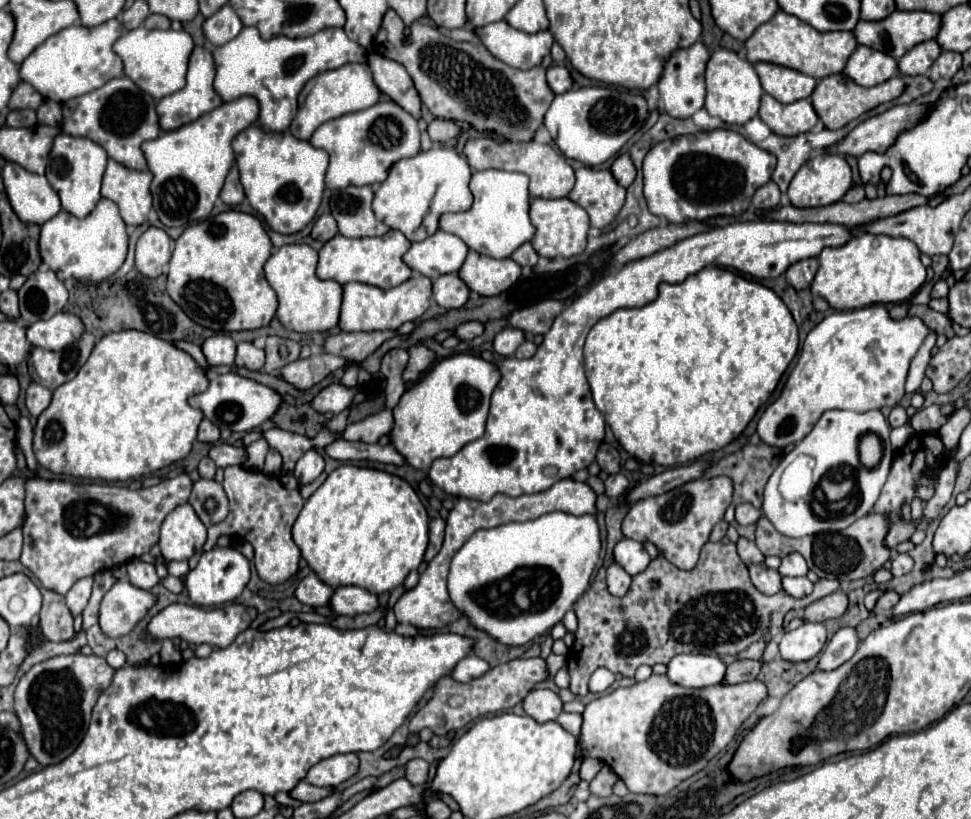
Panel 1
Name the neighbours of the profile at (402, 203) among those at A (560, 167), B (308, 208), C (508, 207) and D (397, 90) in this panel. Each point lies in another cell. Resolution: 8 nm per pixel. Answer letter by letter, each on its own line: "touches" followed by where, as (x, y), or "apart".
A: touches (466, 160)
B: apart
C: touches (463, 210)
D: apart

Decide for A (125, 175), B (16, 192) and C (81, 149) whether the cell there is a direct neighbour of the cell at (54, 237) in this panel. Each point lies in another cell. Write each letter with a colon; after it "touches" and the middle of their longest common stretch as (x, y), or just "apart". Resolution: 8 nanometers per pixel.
A: touches (118, 209)
B: touches (52, 217)
C: touches (83, 216)

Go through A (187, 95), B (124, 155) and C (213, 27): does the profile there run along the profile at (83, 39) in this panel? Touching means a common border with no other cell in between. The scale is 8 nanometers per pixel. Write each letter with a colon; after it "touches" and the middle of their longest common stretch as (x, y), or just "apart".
A: apart
B: touches (93, 90)
C: apart

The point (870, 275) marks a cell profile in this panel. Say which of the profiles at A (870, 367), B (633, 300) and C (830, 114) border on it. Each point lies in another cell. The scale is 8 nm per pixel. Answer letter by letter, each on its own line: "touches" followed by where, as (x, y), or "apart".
A: touches (860, 307)
B: touches (834, 246)
C: apart

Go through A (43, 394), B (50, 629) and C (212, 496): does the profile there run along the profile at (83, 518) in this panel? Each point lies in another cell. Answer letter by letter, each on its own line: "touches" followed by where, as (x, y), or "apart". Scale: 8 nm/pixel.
A: apart
B: touches (51, 589)
C: touches (190, 493)

